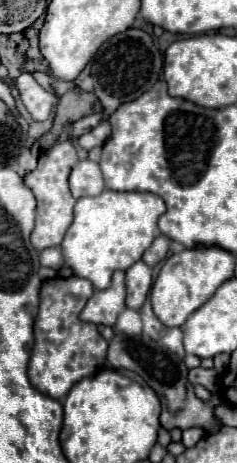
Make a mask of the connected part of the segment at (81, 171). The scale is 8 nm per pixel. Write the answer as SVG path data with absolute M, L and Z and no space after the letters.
M89 159L81 161L71 171L69 185L71 185L71 193L75 199L85 197L85 195L99 195L105 189L99 165L95 161L89 161Z

